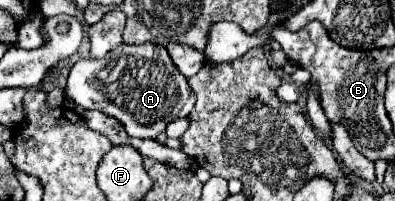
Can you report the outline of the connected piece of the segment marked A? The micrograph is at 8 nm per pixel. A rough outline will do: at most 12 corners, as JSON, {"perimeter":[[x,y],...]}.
{"perimeter":[[155,44],[79,60],[65,98],[157,138],[195,104]]}

